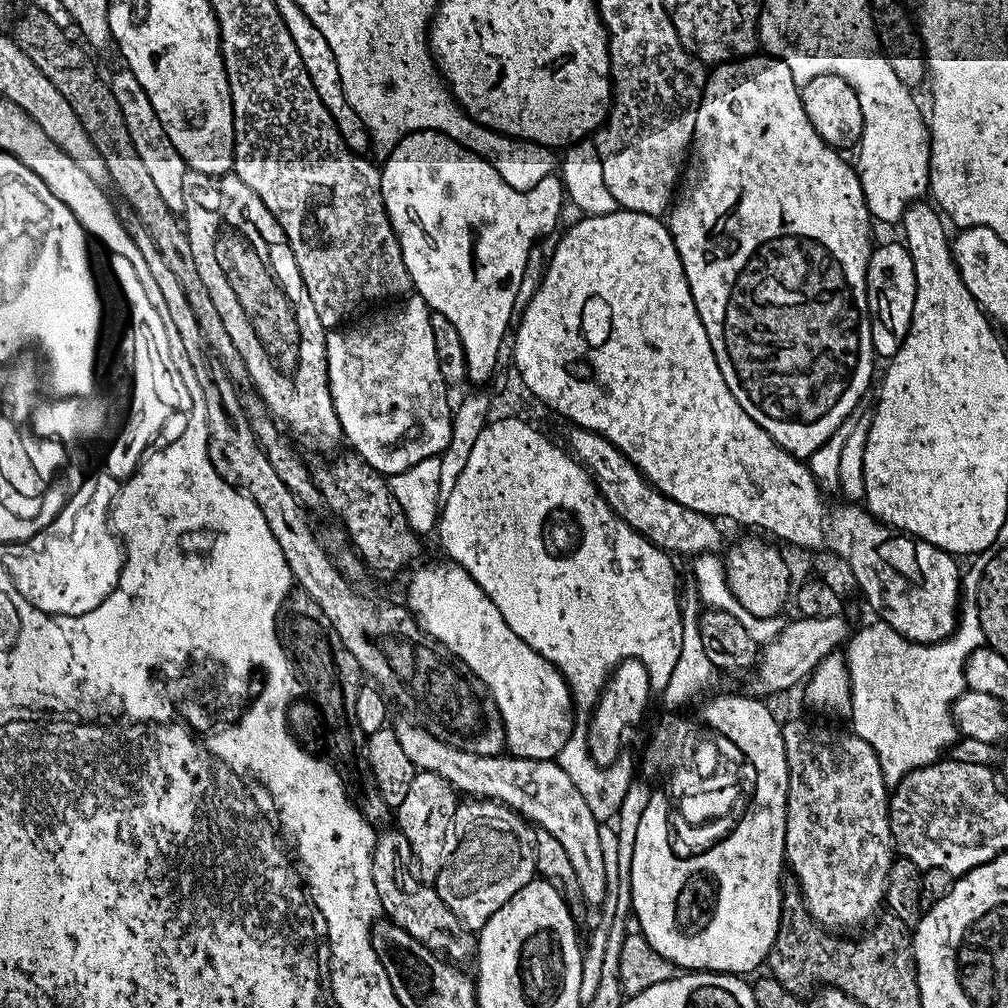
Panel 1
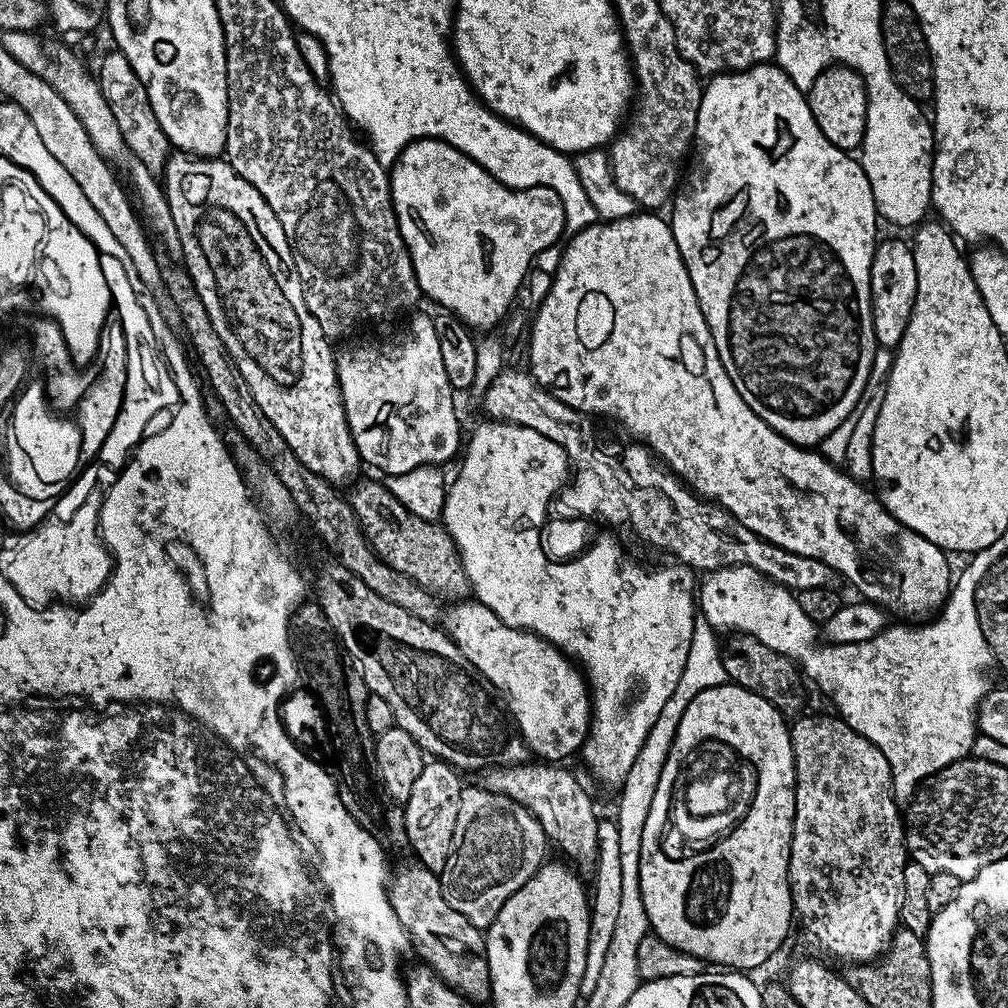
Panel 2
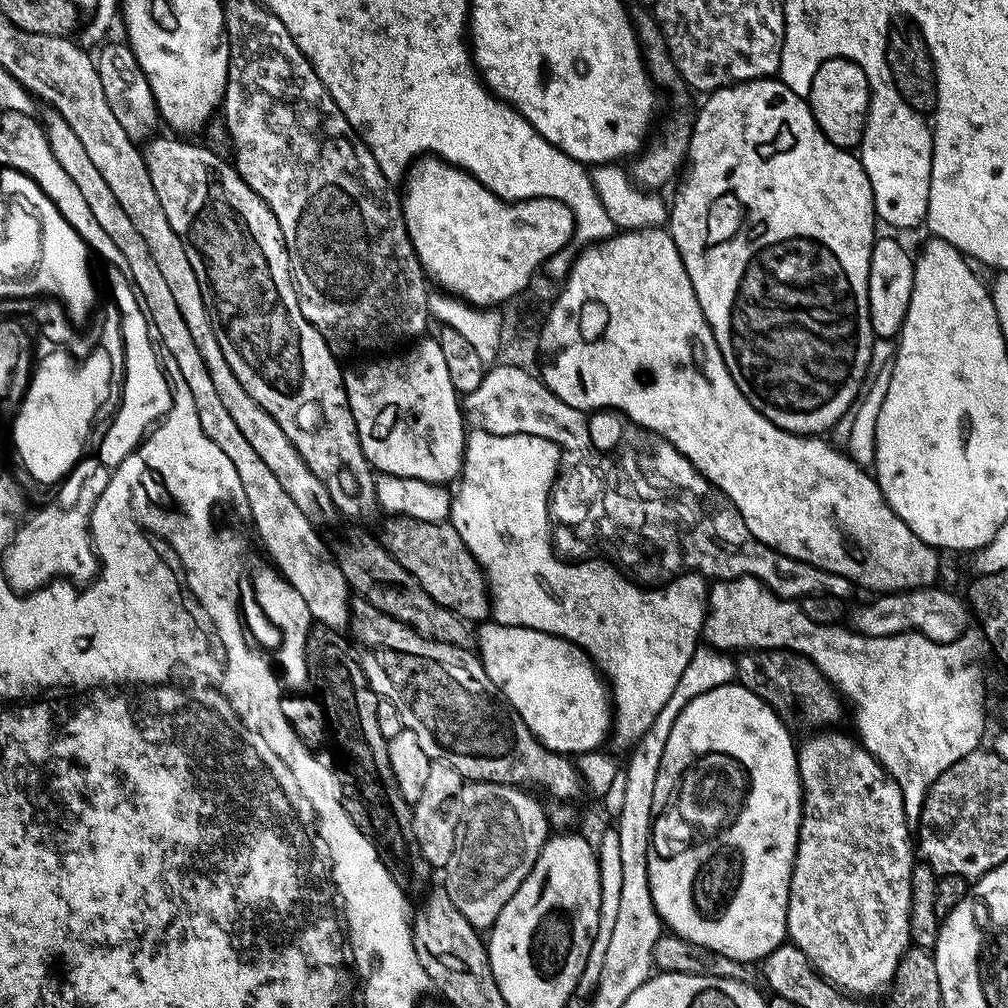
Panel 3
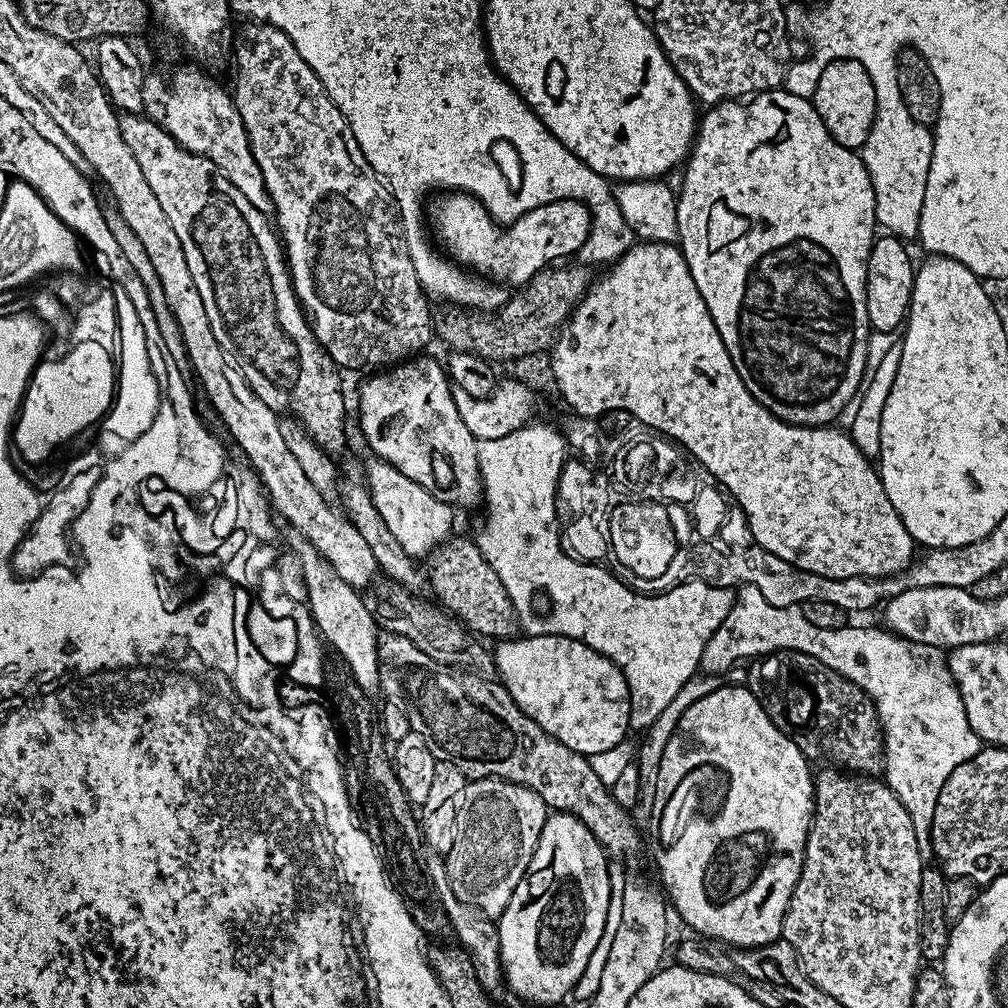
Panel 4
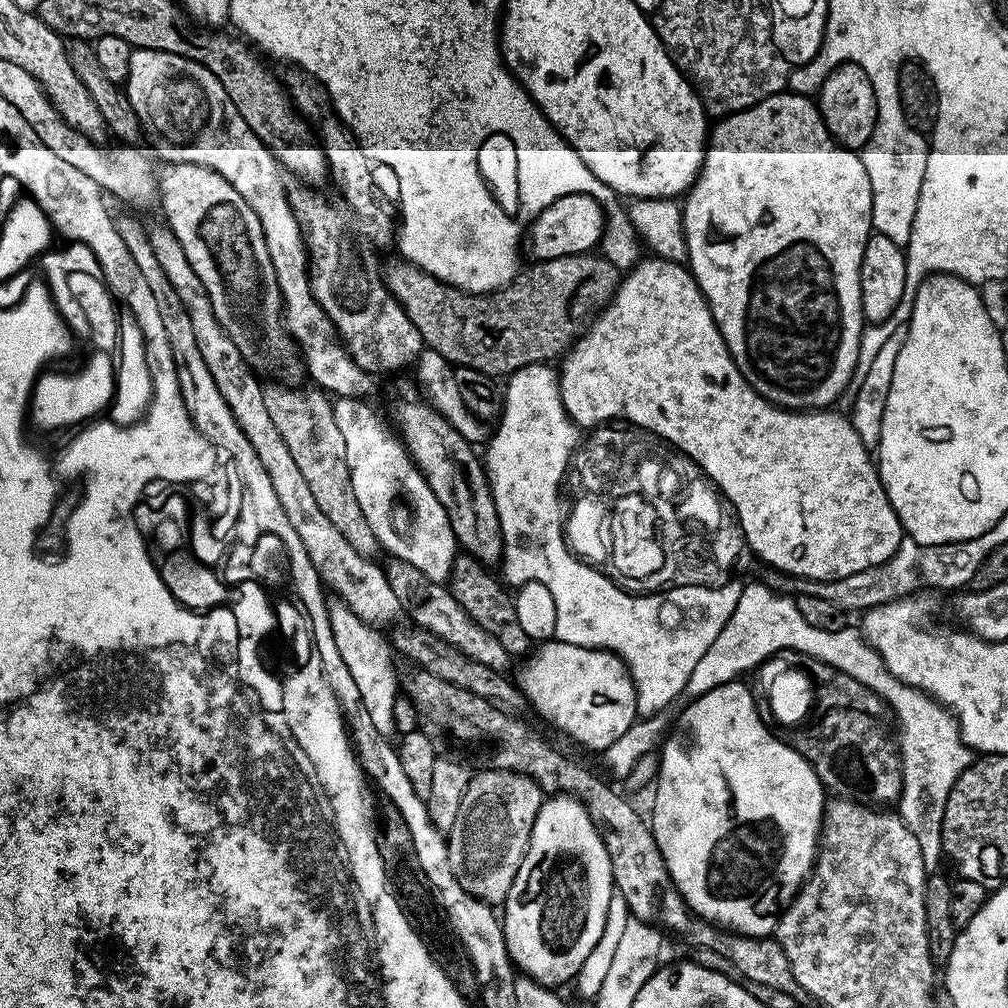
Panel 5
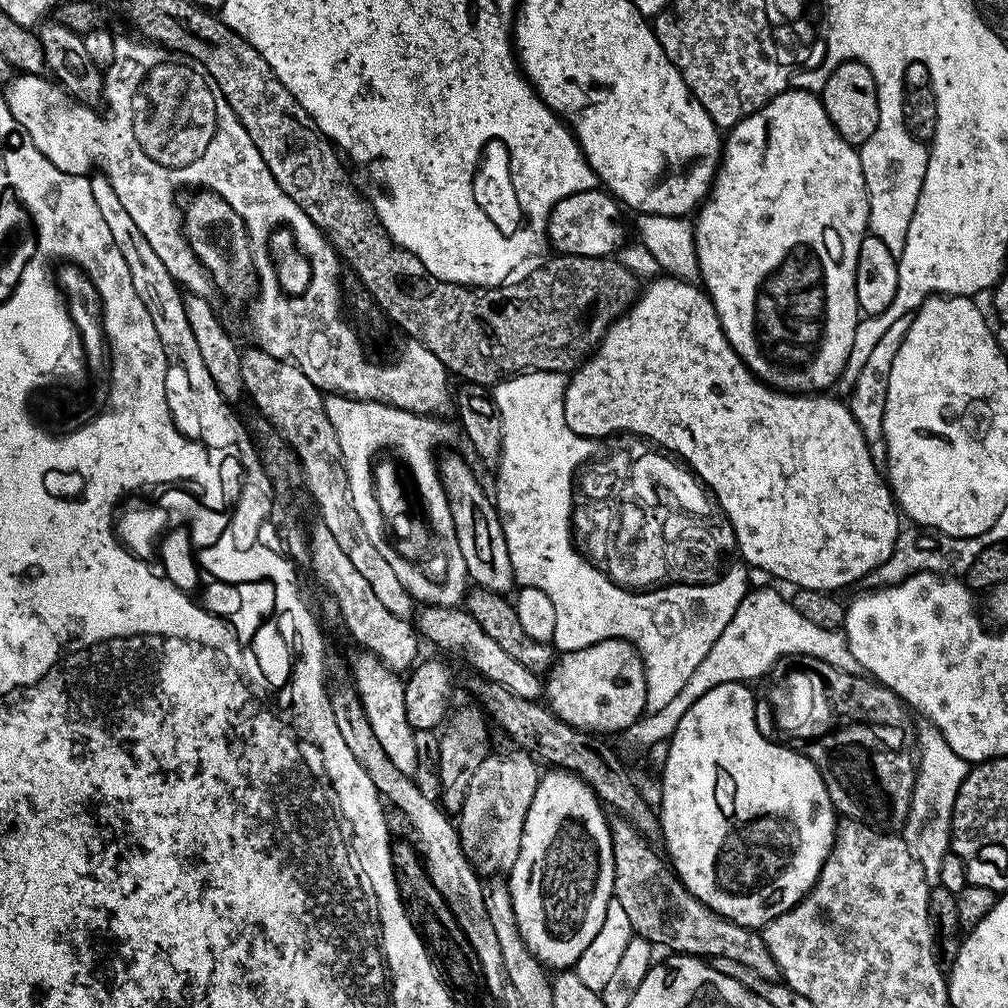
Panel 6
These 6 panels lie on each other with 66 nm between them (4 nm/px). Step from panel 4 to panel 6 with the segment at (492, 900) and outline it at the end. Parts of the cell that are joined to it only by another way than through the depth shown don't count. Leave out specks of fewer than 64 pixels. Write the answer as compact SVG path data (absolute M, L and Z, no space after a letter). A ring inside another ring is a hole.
M521 750L513 751L509 756L489 754L482 762L482 766L478 766L478 770L472 772L464 805L458 813L460 839L467 842L470 848L470 843L472 843L473 850L479 856L478 858L475 857L474 862L481 873L504 874L514 866L522 846L522 830L526 822L526 814L530 810L530 802L534 802L534 790L538 790L538 782L542 775L541 769L536 769L538 764L533 757Z

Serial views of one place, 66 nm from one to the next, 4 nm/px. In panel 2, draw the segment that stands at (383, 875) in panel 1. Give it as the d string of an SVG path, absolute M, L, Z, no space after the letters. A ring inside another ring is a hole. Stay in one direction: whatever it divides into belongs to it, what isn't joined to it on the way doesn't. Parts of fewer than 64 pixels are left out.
M419 862L411 863L398 865L396 872L394 868L394 875L387 885L388 901L394 914L398 914L398 922L402 922L411 947L416 947L416 952L420 955L419 959L436 975L441 976L448 983L449 988L455 988L457 992L461 992L464 997L473 1002L487 1001L492 994L492 983L488 974L488 946L485 933L475 928L466 918L462 918L462 914L458 914L458 910L454 910L450 902L446 902L437 873L426 870Z

